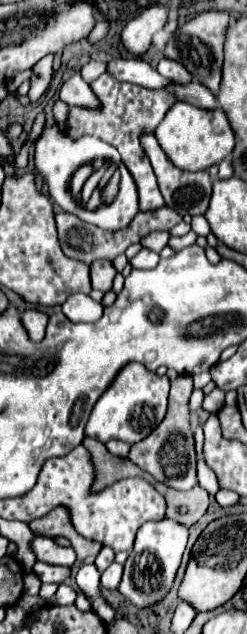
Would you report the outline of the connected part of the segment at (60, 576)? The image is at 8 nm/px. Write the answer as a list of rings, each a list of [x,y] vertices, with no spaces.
[[[36,563],[34,573],[40,577],[42,583],[64,583],[70,575],[68,567],[62,565],[48,565],[48,563]]]

